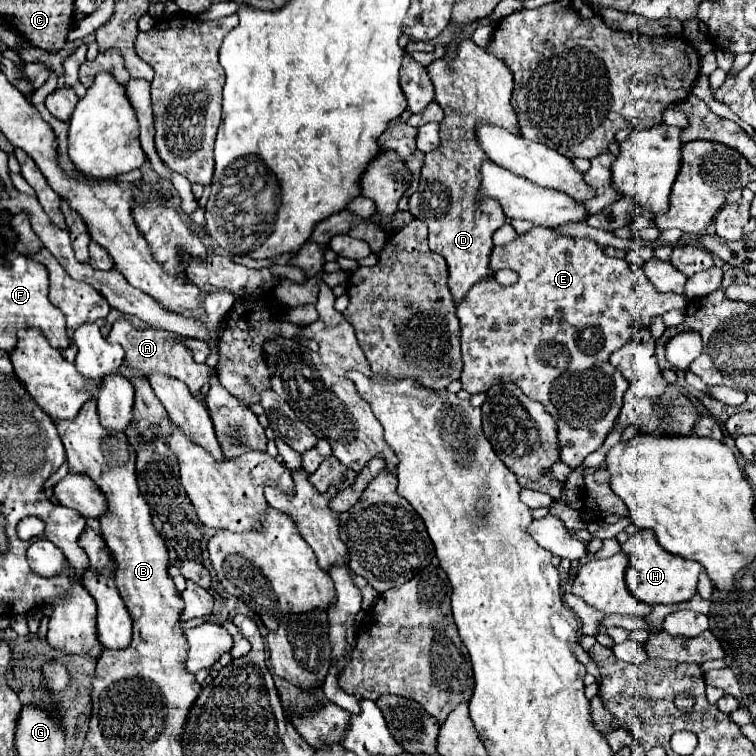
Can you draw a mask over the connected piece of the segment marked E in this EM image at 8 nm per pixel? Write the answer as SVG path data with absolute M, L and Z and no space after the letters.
M531 228L527 234L517 236L515 242L509 242L505 246L495 246L493 254L491 254L491 266L497 270L501 268L509 268L515 270L519 274L519 282L513 286L501 286L495 280L485 280L485 282L477 282L477 286L473 286L473 290L469 290L467 298L463 298L461 306L457 306L457 318L461 322L461 356L463 356L463 372L461 372L461 384L463 390L467 390L469 394L477 394L477 392L485 392L489 390L489 386L497 384L499 380L503 382L515 382L529 398L541 402L545 406L545 410L555 418L557 422L557 430L559 430L559 442L561 442L561 460L573 470L579 468L585 460L585 456L589 456L591 452L599 450L607 438L607 434L613 430L617 416L621 412L623 406L623 396L627 392L627 380L623 378L621 372L617 372L611 364L609 364L609 356L621 348L625 342L629 342L629 338L633 338L637 334L639 328L649 326L653 316L661 316L667 310L683 310L687 306L687 296L685 294L673 294L673 292L659 292L649 278L643 272L633 270L627 260L619 260L619 258L609 258L605 256L603 248L599 248L595 242L591 240L579 240L579 238L571 238L571 236L559 236L557 232L553 232L551 228Z

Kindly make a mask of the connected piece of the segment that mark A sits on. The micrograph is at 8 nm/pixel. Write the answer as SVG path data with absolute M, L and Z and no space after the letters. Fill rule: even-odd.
M121 316L113 324L107 340L121 344L123 350L125 350L127 364L133 366L133 368L137 368L141 374L147 376L149 370L157 370L161 374L169 374L173 378L179 378L179 380L183 380L189 386L189 390L193 390L193 396L197 396L197 392L201 390L201 386L211 380L213 368L207 366L207 364L197 364L193 360L193 352L185 346L185 338L177 336L175 332L159 330L159 328L149 326L149 324L147 324L147 328L135 328L133 322L129 320L129 316Z

